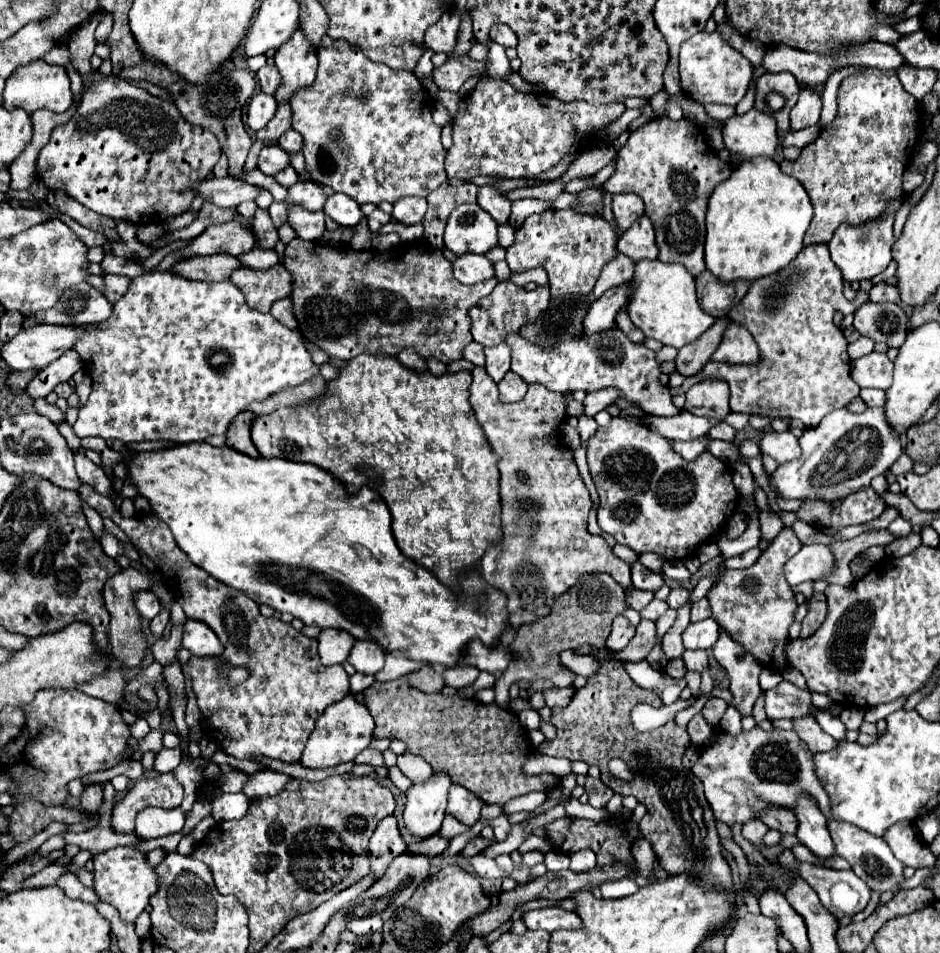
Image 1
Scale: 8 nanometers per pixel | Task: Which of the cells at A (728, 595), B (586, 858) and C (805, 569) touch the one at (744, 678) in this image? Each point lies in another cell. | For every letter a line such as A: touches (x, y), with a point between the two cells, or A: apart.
A: touches (743, 647)
B: apart
C: apart

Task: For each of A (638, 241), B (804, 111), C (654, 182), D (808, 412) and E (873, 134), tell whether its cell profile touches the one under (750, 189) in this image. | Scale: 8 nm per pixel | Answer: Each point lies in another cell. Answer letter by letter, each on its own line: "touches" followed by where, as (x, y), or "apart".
A: apart
B: apart
C: touches (705, 216)
D: touches (780, 268)
E: touches (807, 196)

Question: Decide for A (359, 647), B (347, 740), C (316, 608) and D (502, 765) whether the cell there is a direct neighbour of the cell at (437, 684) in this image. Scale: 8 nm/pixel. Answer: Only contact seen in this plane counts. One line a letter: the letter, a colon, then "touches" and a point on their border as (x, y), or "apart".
A: apart
B: apart
C: touches (431, 664)
D: touches (419, 689)

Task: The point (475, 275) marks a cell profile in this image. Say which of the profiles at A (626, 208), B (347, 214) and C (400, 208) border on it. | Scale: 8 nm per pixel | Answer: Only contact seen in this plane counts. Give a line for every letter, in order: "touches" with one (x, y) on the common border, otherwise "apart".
A: apart
B: apart
C: apart

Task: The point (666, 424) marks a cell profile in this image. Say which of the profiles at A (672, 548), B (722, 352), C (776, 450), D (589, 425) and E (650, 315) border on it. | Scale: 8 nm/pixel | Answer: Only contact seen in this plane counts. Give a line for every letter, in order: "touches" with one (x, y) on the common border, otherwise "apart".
A: touches (655, 430)
B: apart
C: apart
D: apart
E: apart

